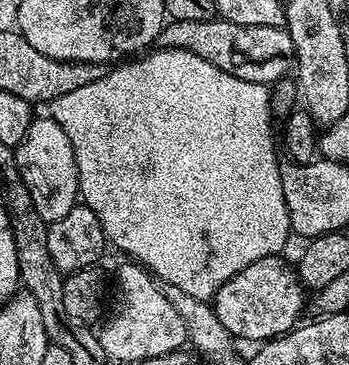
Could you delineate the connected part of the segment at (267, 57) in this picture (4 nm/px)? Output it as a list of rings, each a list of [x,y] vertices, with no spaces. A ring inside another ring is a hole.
[[[220,18],[203,22],[169,20],[157,35],[155,44],[158,49],[187,50],[203,58],[203,62],[211,62],[211,66],[219,66],[219,70],[235,78],[243,78],[243,82],[266,86],[273,86],[276,80],[283,79],[288,72],[290,75],[295,64],[293,42],[285,28],[239,26]]]

